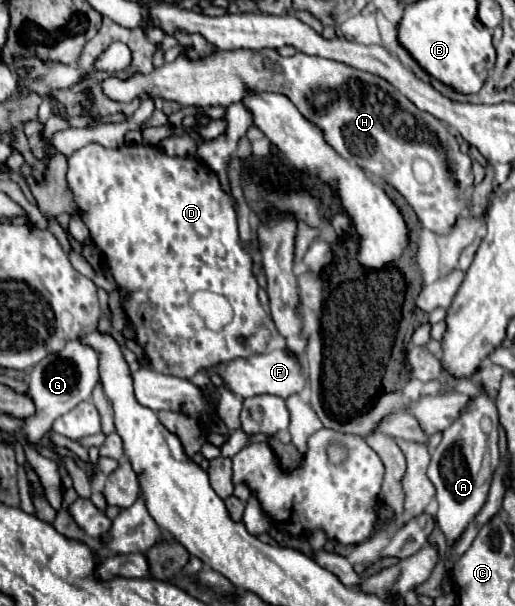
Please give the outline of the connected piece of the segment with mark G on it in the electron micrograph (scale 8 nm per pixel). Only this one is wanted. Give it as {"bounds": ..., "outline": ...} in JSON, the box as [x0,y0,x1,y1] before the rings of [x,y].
{"bounds":[24,339,100,441],"outline":[[[74,339],[74,341],[68,341],[60,353],[44,357],[36,367],[30,369],[26,383],[30,387],[30,399],[36,407],[36,415],[32,415],[32,419],[26,419],[26,425],[24,425],[24,435],[30,441],[42,439],[60,415],[68,413],[80,401],[90,399],[90,393],[100,377],[98,363],[100,363],[100,357],[96,355],[96,351],[92,351],[92,347],[84,347],[84,343]]]}

